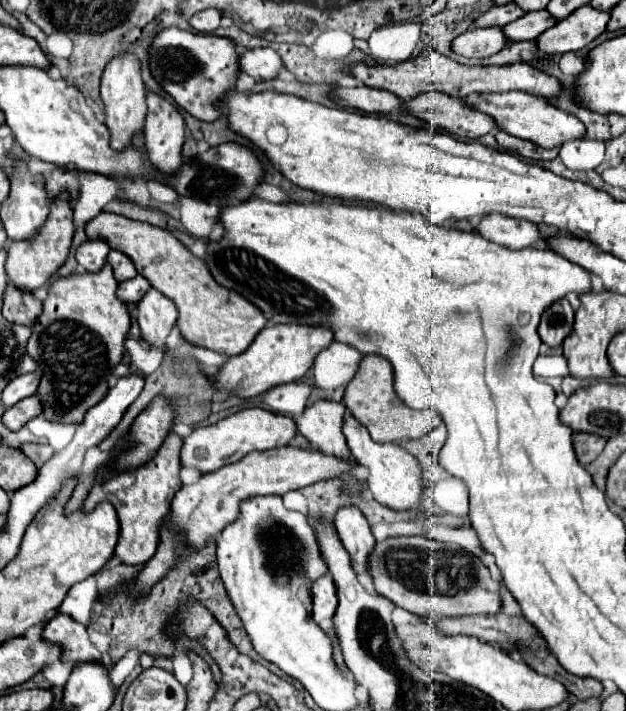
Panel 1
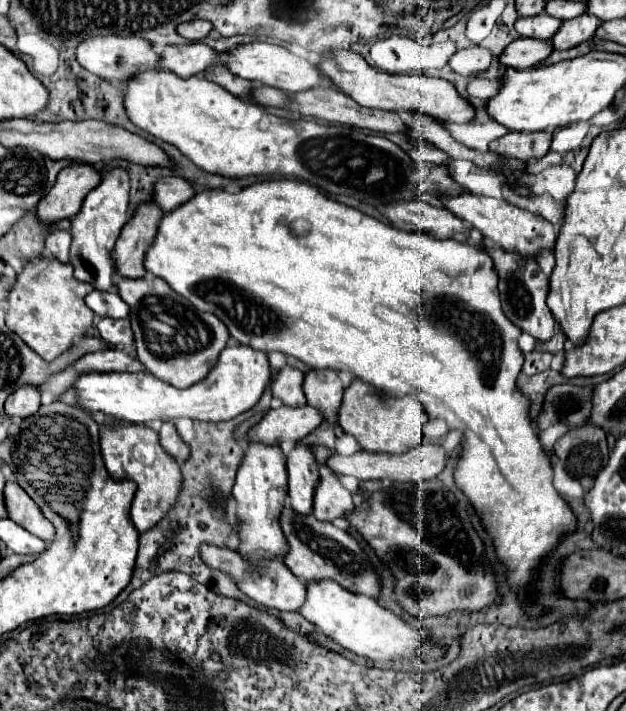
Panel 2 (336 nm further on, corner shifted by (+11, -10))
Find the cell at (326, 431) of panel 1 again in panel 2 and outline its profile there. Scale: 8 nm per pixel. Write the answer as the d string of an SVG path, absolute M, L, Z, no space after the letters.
M286 366L276 374L270 388L274 398L280 398L284 406L304 406L306 398L304 398L302 382L304 382L304 374L296 368Z

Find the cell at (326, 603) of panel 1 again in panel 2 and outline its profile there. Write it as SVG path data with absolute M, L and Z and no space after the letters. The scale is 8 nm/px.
M202 546L202 560L210 566L210 568L218 568L224 570L226 574L230 574L234 578L234 582L238 584L238 588L250 596L254 602L266 606L266 608L274 608L278 612L298 612L300 604L304 604L306 598L306 584L296 578L292 574L292 570L288 570L288 566L284 566L284 562L266 562L262 564L264 568L260 568L260 574L252 572L252 566L248 562L244 562L244 558L240 558L238 552L234 550L224 550L224 548L216 548L216 546Z

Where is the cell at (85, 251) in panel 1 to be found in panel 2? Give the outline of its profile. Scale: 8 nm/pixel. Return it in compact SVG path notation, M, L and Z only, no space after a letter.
M52 230L46 238L46 248L60 260L70 262L70 232L64 230Z

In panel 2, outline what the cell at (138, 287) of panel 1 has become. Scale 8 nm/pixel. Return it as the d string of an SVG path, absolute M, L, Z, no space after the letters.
M100 318L100 322L96 324L102 340L110 346L116 346L116 344L128 344L134 340L132 336L132 330L130 330L130 320L113 319L112 318Z

